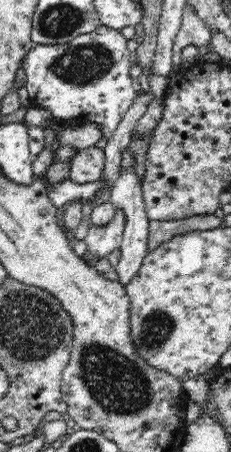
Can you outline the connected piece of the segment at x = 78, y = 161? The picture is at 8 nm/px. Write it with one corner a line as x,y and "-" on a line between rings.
95,145
83,148
75,154
69,168
69,179
77,184
100,180
105,166
104,151

